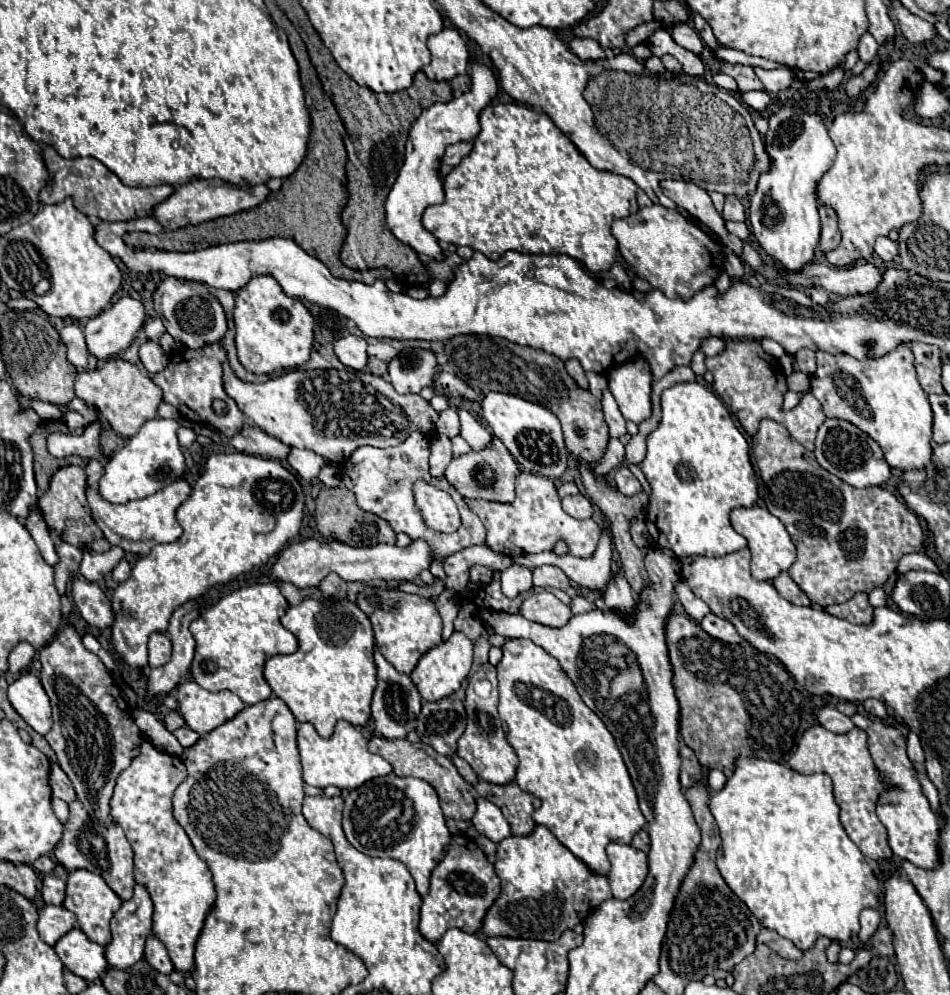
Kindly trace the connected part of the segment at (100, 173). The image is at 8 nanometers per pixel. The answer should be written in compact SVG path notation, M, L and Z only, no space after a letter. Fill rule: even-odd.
M46 147L42 157L48 167L50 179L48 179L46 187L40 191L40 201L46 205L52 205L52 203L62 203L66 197L72 197L74 203L78 205L78 209L84 209L84 213L88 213L92 217L100 217L104 221L132 221L132 219L148 217L148 215L152 215L152 211L158 203L166 201L174 193L172 185L128 187L94 157L64 159L56 153L54 147ZM82 201L88 201L88 203L82 205Z

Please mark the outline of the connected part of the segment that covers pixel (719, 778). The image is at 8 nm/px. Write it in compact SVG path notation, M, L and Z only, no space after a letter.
M712 769L712 771L708 773L708 785L710 785L712 793L720 791L720 789L724 787L724 783L726 783L726 775L724 775L720 769Z

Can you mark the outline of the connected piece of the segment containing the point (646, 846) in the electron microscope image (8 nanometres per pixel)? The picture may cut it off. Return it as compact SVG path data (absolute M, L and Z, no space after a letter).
M644 829L638 831L638 833L634 835L634 839L632 839L632 847L640 849L640 851L644 851L644 853L650 851L650 839L648 839L648 833L646 833Z

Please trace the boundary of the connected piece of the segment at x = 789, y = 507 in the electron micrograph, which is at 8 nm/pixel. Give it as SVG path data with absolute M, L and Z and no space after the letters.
M764 419L760 423L758 433L752 437L752 453L756 457L756 465L760 469L760 477L770 491L768 511L776 515L790 533L798 557L796 563L790 567L788 575L792 581L808 595L808 599L820 607L846 603L858 591L870 593L872 589L884 585L896 575L896 563L906 553L916 553L924 545L924 533L916 519L916 515L900 503L888 489L884 487L864 487L856 489L836 475L822 469L812 451L804 449L796 443L788 429L776 421Z

